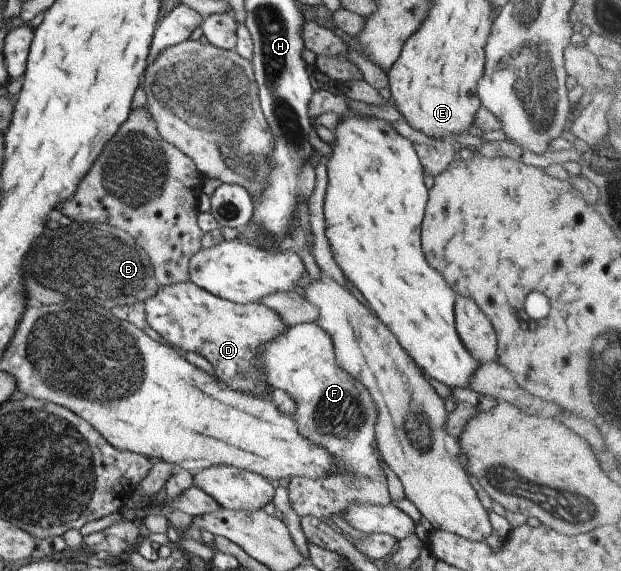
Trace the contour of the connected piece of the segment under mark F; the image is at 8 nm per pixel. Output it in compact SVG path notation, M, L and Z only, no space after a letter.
M315 323L293 325L281 336L275 337L262 347L254 361L254 367L262 372L264 381L267 381L271 388L279 388L293 399L296 407L291 418L296 424L297 432L311 444L318 445L325 449L325 452L329 452L339 470L319 479L290 477L286 489L291 508L298 518L310 516L330 521L330 516L343 517L344 511L351 503L388 505L391 501L387 494L387 481L377 459L374 437L377 418L374 402L370 398L369 391L357 379L338 367L331 337Z

